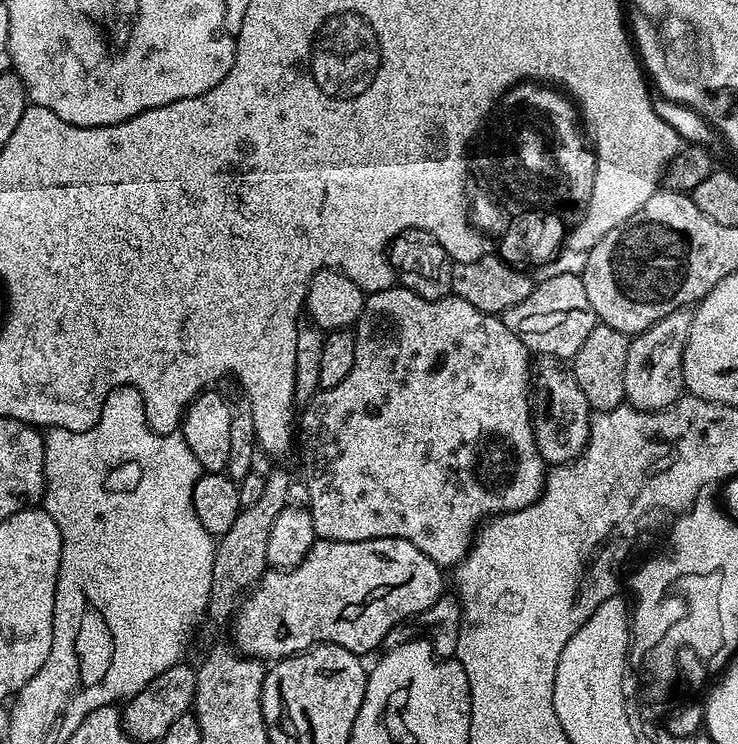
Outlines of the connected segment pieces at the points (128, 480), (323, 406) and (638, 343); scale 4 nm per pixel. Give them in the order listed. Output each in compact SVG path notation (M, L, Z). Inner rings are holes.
M137 388L114 389L104 400L96 424L84 432L71 432L65 428L47 429L44 436L46 487L42 497L42 507L58 521L60 532L68 532L68 536L76 536L76 532L88 532L88 528L92 528L92 524L101 524L105 527L111 524L114 527L125 527L128 530L128 532L120 532L120 536L96 536L96 540L92 540L92 548L109 548L112 553L103 554L103 556L72 556L72 580L56 580L52 632L60 632L60 628L76 628L76 620L80 620L80 616L84 616L84 608L96 608L96 612L100 612L100 608L104 608L104 620L108 620L108 624L112 624L112 636L104 636L104 640L108 640L108 644L112 644L112 648L108 648L108 644L104 644L104 640L96 640L96 632L100 632L100 628L92 628L92 632L88 632L88 636L84 636L84 632L80 632L80 656L84 656L84 660L80 660L80 664L84 664L84 676L88 676L88 680L92 680L92 684L88 684L88 692L84 692L84 700L76 700L76 708L72 708L72 716L68 716L68 728L72 728L72 720L76 720L76 716L80 716L80 712L84 712L84 708L88 708L88 704L112 706L125 698L134 697L154 678L158 678L158 674L162 674L176 663L172 658L172 652L176 652L176 644L172 644L172 636L160 636L160 632L164 632L164 628L172 628L172 624L176 624L176 616L172 616L172 612L176 612L176 604L180 604L180 600L184 600L184 596L192 596L192 588L196 588L196 592L204 592L204 588L212 588L208 582L208 564L214 564L214 560L204 560L204 534L207 530L202 526L202 522L198 522L192 505L192 491L201 475L202 469L198 458L194 458L190 446L186 446L183 435L162 435L153 430L149 413L146 411L144 396ZM108 512L112 512L113 518L111 520L108 517ZM148 540L152 540L152 544L161 544L162 550L156 555L149 555L143 551L144 544L148 544ZM132 544L136 544L133 554L125 556L123 552L132 550ZM100 644L104 644L104 652L108 652L108 656L112 656L112 660L100 660Z
M389 286L381 292L371 293L365 299L364 309L361 310L360 317L355 322L354 331L356 333L354 370L350 370L350 374L346 374L346 378L342 378L342 382L338 382L338 386L325 388L317 392L302 408L302 412L304 412L304 460L308 463L309 502L307 501L307 503L310 505L316 535L321 540L337 540L338 542L358 542L359 540L369 540L370 538L402 538L406 542L418 546L418 550L422 550L422 554L426 554L426 558L430 558L435 564L439 564L441 569L448 570L448 567L451 569L453 566L459 565L460 561L468 555L468 549L471 548L478 529L485 521L493 516L501 516L503 512L522 510L526 506L535 504L537 498L540 497L540 493L544 490L546 465L540 456L540 451L536 445L536 435L532 429L534 408L533 405L528 405L528 391L534 388L534 368L533 365L532 368L528 365L528 359L530 359L528 347L504 325L503 319L499 315L478 310L474 306L470 306L470 302L465 300L457 300L455 298L427 300L403 286Z
M679 308L674 314L666 314L666 318L654 322L654 326L650 326L645 332L637 332L629 339L628 353L626 354L624 399L631 407L640 412L662 412L685 395L684 350L686 348L686 338L690 338L691 325L692 312L688 308Z

